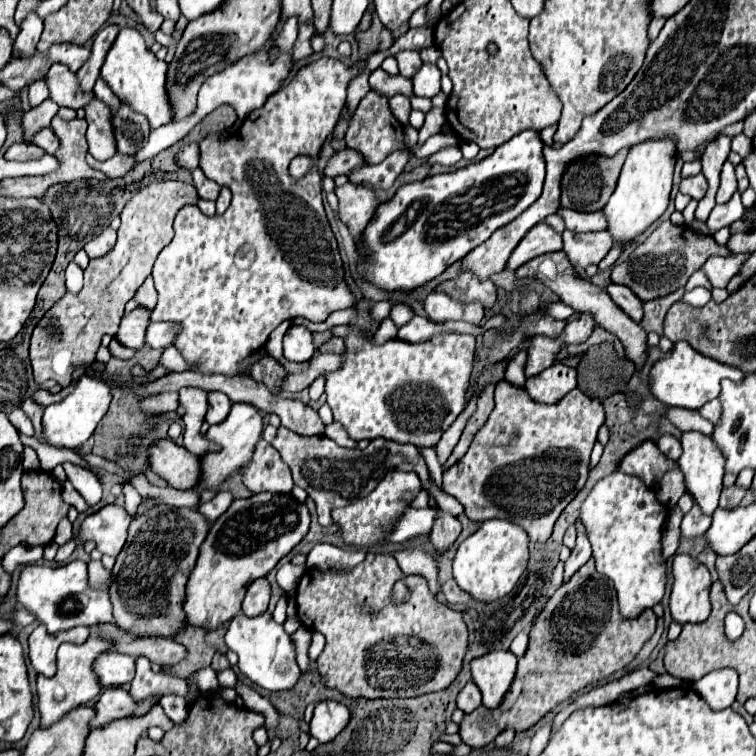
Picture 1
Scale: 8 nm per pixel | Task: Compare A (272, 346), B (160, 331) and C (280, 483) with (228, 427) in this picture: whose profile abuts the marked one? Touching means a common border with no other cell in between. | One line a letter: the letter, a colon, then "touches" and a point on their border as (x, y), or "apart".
A: apart
B: apart
C: touches (253, 453)

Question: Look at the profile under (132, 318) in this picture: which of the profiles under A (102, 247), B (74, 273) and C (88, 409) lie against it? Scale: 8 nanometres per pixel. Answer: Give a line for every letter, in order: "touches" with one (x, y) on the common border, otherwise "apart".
A: apart
B: apart
C: apart

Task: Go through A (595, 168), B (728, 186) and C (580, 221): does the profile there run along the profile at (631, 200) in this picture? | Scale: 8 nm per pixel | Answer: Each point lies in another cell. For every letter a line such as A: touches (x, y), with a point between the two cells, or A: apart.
A: touches (617, 179)
B: apart
C: touches (604, 219)

